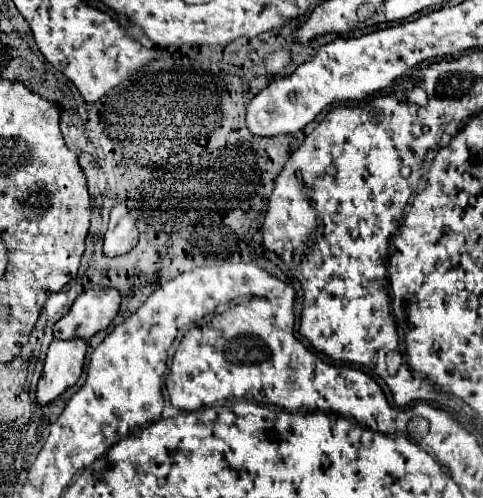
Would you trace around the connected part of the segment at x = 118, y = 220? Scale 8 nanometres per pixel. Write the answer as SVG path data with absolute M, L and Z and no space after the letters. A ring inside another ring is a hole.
M118 201L110 211L110 223L104 237L104 253L114 257L128 253L138 243L138 227L124 201Z

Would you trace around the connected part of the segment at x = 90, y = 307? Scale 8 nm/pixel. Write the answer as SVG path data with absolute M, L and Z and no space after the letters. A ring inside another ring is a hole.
M96 287L84 291L70 307L70 311L56 321L54 337L56 339L90 339L94 333L106 329L116 317L120 307L120 291Z

